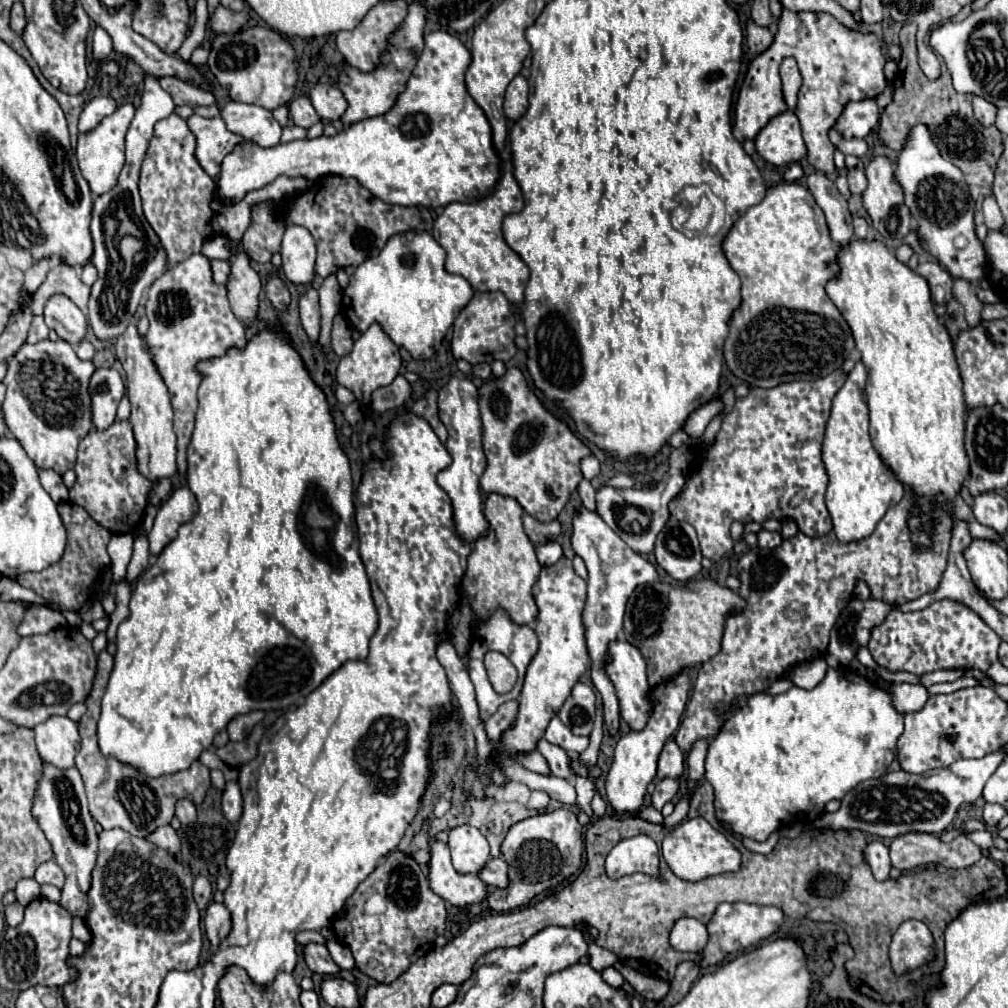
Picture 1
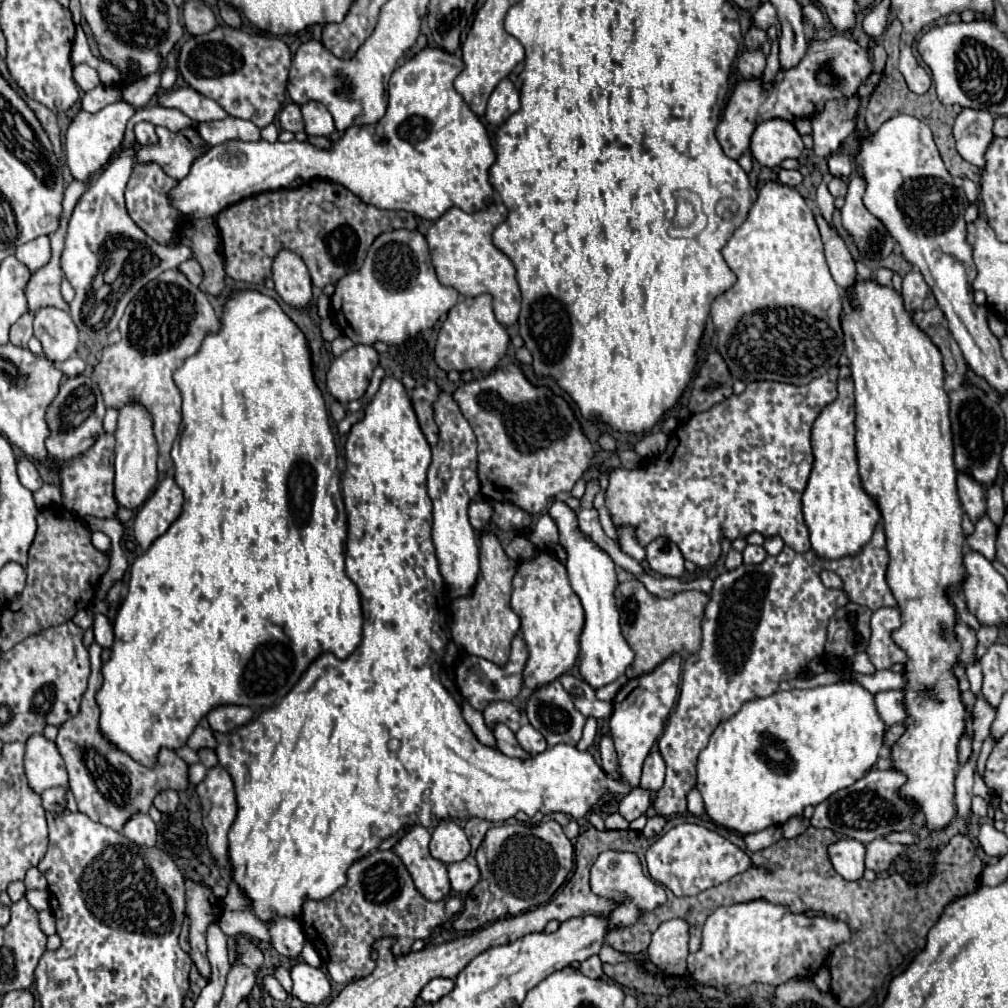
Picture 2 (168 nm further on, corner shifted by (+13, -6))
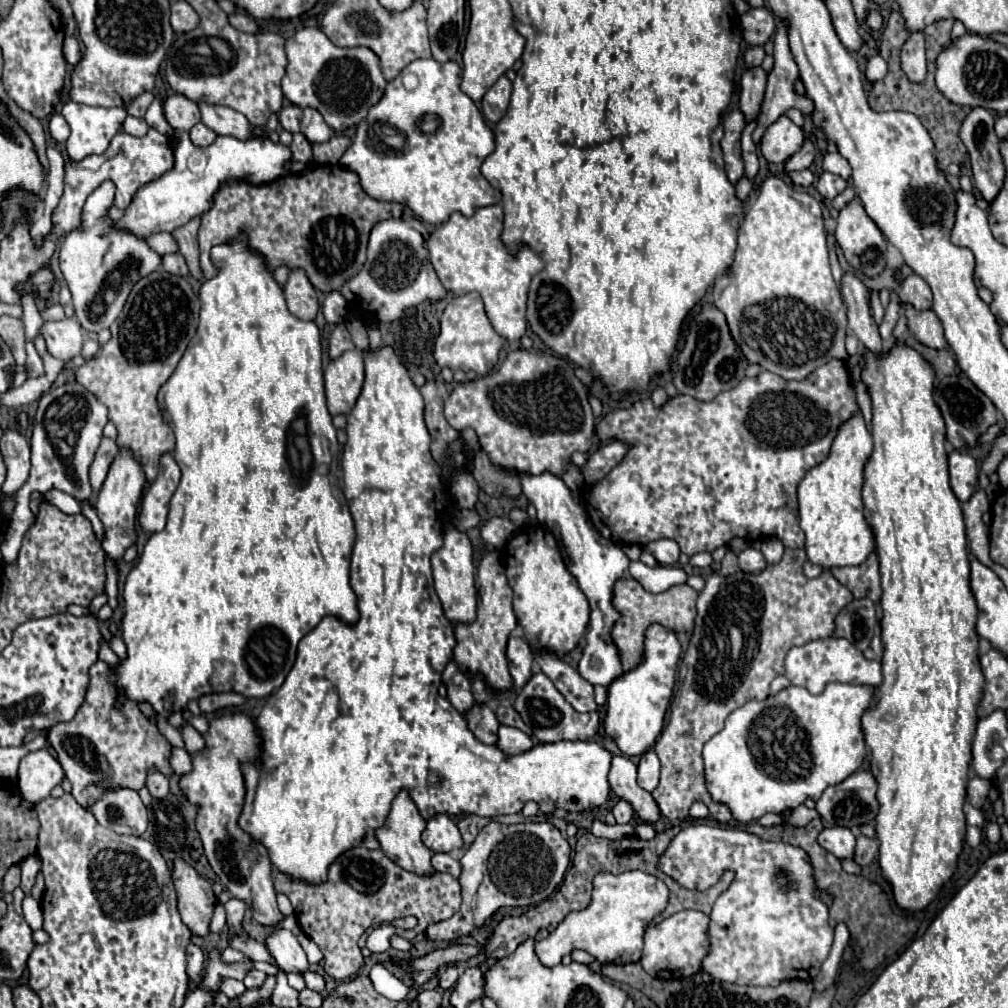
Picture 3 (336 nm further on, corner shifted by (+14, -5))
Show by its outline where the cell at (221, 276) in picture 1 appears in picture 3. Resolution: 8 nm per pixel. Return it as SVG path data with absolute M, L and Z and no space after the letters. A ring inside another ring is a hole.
M165 254L163 256L163 268L171 274L179 274L179 276L187 276L189 270L187 270L187 264L185 264L185 258L181 254Z

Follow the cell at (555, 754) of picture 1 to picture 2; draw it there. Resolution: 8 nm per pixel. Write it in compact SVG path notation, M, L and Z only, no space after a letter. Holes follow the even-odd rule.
M496 725L494 727L494 737L496 737L496 743L498 743L498 749L508 755L508 757L514 757L514 759L528 759L530 753L522 751L522 747L518 747L518 741L514 739L514 733L506 727L506 725Z

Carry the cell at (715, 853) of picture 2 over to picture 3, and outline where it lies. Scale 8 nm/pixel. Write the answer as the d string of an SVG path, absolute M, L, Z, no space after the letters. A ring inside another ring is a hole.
M695 824L687 826L675 836L667 852L661 856L659 868L689 890L707 890L721 878L725 870L735 872L731 886L717 898L715 908L711 910L711 952L703 962L703 970L713 978L743 986L777 986L783 980L813 980L819 974L821 964L829 956L833 944L833 928L829 926L827 904L817 898L813 866L805 850L785 842L767 842L741 830Z

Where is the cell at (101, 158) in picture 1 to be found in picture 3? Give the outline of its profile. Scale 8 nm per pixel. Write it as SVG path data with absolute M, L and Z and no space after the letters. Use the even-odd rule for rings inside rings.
M71 100L63 102L61 114L71 126L71 136L65 148L69 158L77 162L89 154L103 154L127 118L125 108L87 106Z

